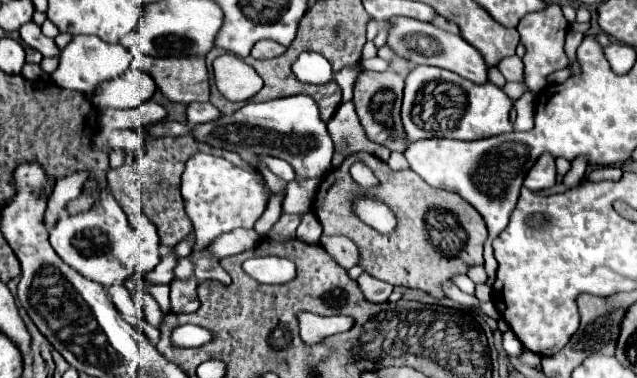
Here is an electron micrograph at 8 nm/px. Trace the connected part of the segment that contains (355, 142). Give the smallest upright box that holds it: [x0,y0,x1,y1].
[328,105,390,168]

